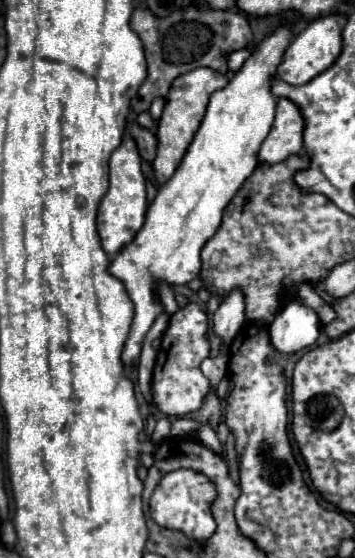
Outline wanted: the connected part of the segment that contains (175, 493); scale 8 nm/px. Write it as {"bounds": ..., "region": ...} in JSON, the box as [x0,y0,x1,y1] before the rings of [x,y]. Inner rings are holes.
{"bounds":[149,468,217,540],"region":[[[185,468],[173,470],[159,480],[159,484],[151,496],[151,502],[149,502],[151,518],[159,526],[181,530],[189,538],[205,540],[215,532],[215,520],[211,514],[211,506],[215,502],[215,496],[217,496],[217,488],[207,476],[203,476],[195,470],[189,470],[189,468],[187,470]]]}

